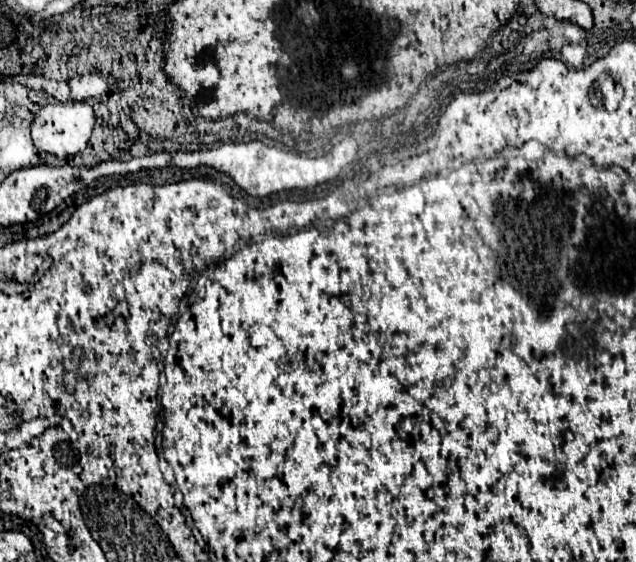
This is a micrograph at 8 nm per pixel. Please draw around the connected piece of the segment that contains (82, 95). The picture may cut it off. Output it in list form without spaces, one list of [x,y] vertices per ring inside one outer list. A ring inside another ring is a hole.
[[[75,75],[73,79],[69,79],[69,87],[71,87],[71,97],[77,101],[101,97],[109,89],[107,81],[101,75]]]

